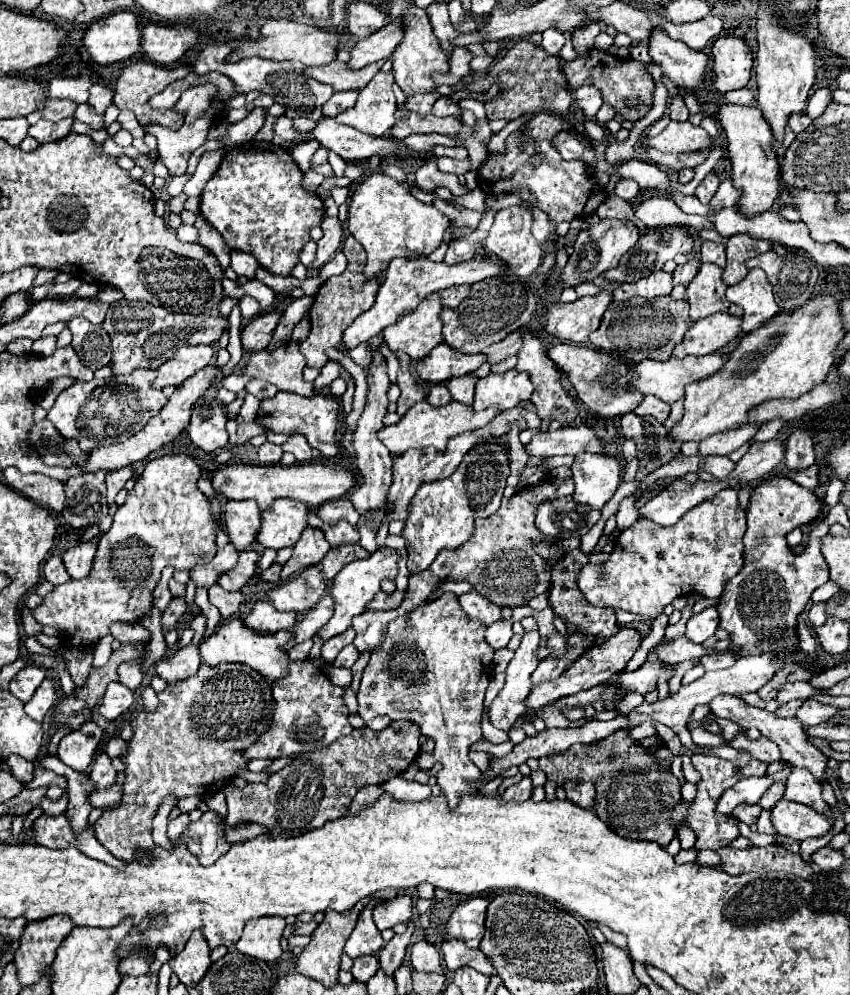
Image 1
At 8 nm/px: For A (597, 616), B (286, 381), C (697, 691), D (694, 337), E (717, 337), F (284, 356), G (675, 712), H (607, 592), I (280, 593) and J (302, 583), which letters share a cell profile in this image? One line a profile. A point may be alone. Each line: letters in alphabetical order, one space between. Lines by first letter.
A
B F
C G
D E
H
I J

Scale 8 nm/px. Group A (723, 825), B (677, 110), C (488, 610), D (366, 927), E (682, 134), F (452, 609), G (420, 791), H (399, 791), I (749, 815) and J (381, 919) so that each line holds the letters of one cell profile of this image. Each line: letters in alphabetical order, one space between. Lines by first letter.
A
B
C
D
E
F
G H
I
J

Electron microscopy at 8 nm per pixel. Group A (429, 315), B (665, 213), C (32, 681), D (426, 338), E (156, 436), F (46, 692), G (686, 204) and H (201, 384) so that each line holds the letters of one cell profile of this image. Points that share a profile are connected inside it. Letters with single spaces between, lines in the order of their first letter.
A D
B
C
E H
F
G

